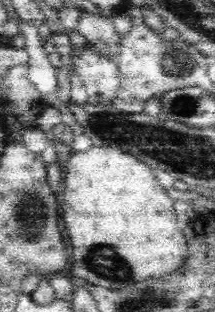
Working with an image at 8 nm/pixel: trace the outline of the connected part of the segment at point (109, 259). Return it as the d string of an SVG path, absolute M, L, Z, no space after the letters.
M92 145L86 152L72 153L61 184L62 218L74 247L70 276L77 282L90 282L108 289L119 289L150 276L164 276L184 266L188 242L177 228L173 201L159 184L154 171L136 157L110 147Z

